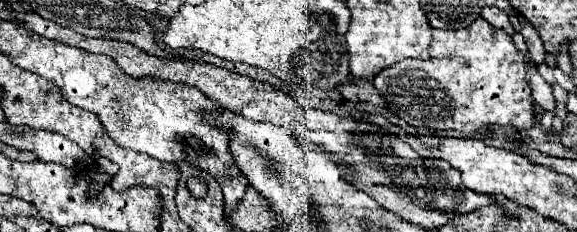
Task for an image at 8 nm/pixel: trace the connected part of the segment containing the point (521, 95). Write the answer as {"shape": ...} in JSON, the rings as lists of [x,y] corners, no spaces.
{"shape":[[[478,18],[468,28],[462,30],[438,30],[432,28],[434,38],[430,44],[430,60],[406,58],[388,68],[382,68],[372,84],[380,92],[386,106],[406,120],[410,126],[430,128],[430,130],[458,130],[464,134],[484,132],[490,126],[514,126],[518,130],[528,130],[534,126],[534,98],[526,82],[526,70],[520,50],[514,46],[512,38]]]}

